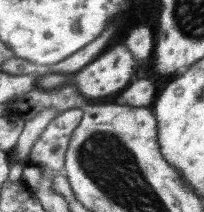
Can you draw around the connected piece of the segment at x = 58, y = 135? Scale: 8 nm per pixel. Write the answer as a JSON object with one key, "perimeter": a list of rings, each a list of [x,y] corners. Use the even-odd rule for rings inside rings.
{"perimeter":[[[78,107],[60,112],[46,125],[46,129],[41,131],[30,154],[29,162],[48,167],[55,173],[62,172],[72,136],[79,127],[83,115],[83,110]]]}

